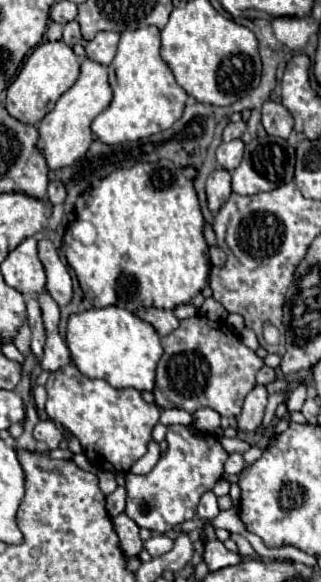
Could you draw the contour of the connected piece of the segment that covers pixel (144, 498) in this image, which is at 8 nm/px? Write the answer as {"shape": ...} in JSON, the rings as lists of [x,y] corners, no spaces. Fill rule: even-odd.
{"shape":[[[170,425],[166,441],[166,455],[148,475],[126,475],[126,515],[136,521],[138,527],[146,527],[156,533],[172,531],[176,525],[188,521],[196,513],[200,495],[212,489],[218,479],[222,479],[224,461],[228,457],[218,437],[194,435],[184,425]]]}

